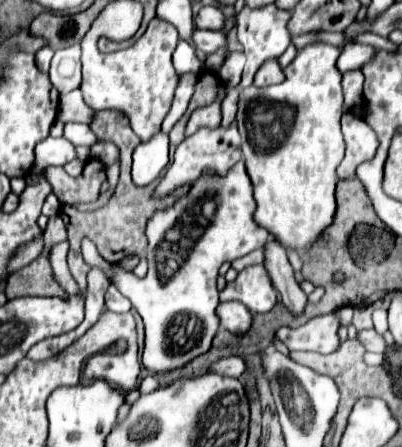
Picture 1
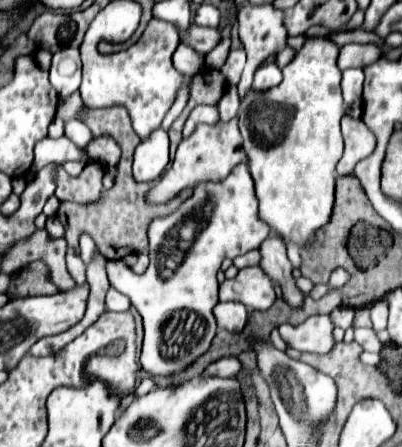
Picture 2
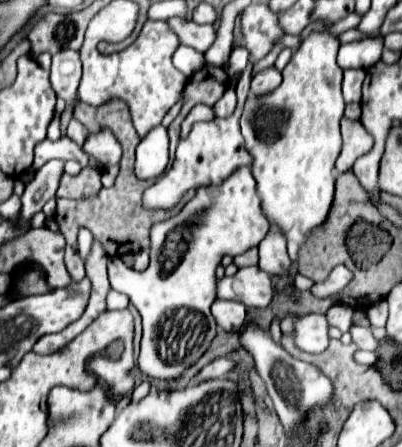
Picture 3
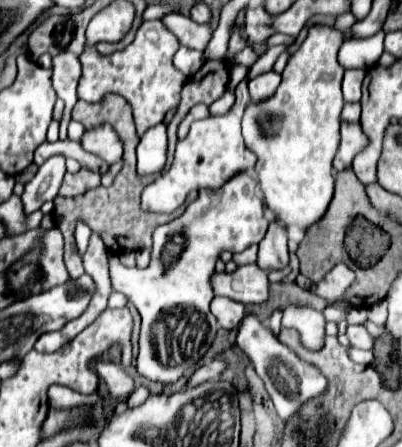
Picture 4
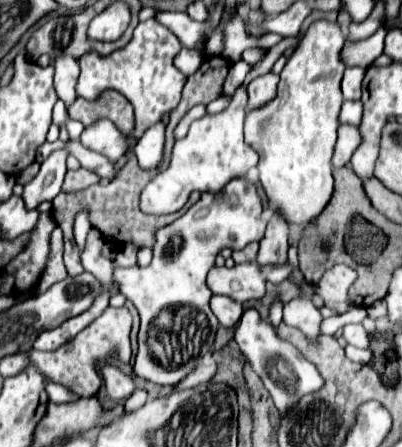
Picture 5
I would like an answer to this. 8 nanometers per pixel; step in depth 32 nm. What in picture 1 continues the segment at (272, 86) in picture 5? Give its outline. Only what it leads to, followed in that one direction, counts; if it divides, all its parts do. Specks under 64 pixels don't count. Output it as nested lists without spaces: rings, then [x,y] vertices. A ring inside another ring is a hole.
[[[266,60],[254,76],[254,86],[258,86],[258,88],[272,86],[272,84],[280,84],[282,80],[284,80],[284,72],[282,72],[278,60]]]

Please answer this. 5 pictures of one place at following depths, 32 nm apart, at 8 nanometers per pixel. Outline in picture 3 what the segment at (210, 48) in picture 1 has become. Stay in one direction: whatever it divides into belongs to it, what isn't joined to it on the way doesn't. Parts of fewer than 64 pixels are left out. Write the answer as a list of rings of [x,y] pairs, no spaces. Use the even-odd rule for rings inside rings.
[[[170,18],[166,20],[168,26],[176,32],[180,44],[190,46],[198,52],[206,52],[210,48],[210,44],[214,42],[214,28],[210,24],[196,24],[194,20],[182,20],[182,18]]]

